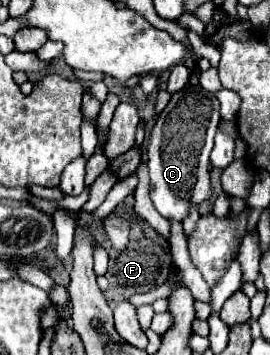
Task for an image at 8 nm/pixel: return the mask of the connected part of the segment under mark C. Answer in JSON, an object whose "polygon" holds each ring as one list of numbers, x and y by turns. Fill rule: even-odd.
{"polygon":[[187,84,183,90,175,92,165,110,157,116,149,134,147,164,151,176,151,200,161,216,183,220,193,202,201,204,209,198,207,168,219,118,219,100,199,84]]}

